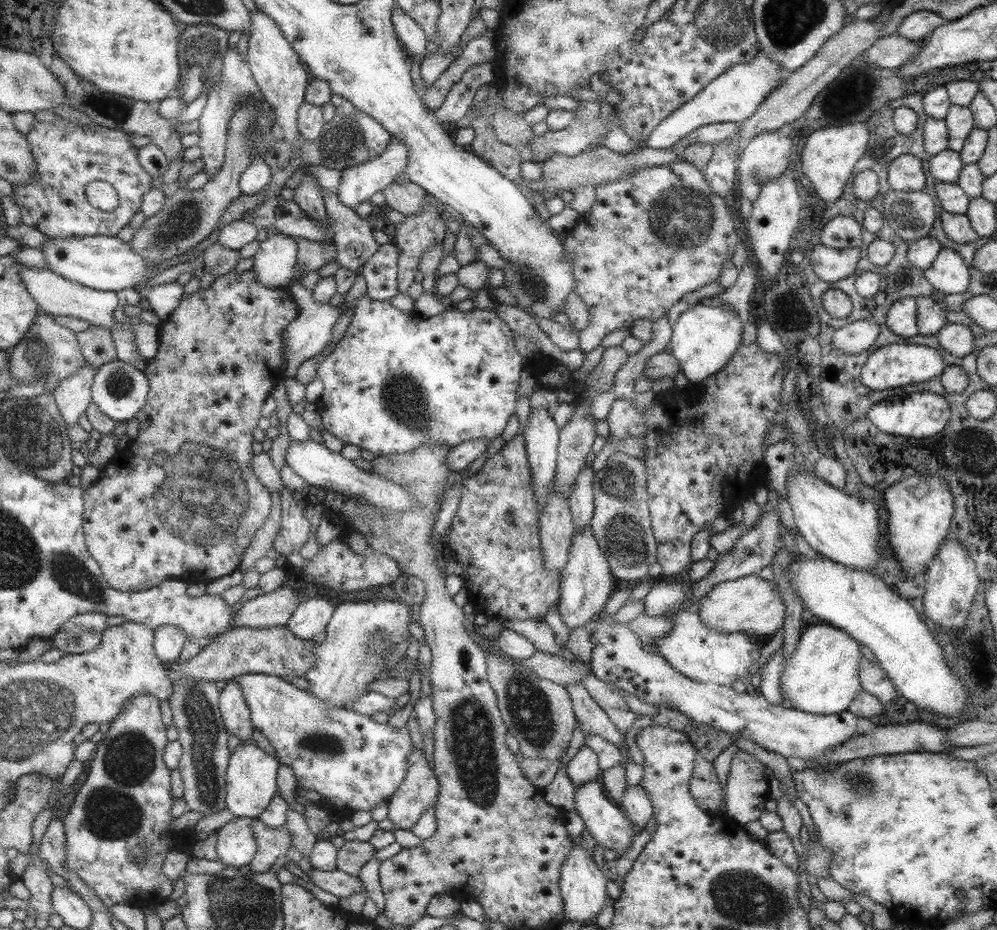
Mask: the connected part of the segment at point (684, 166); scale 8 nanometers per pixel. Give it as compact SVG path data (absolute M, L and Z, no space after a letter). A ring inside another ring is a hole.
M675 161L671 164L640 168L634 170L631 174L622 176L620 179L599 183L593 186L595 190L595 200L593 200L591 209L587 214L581 215L581 220L577 221L574 227L565 231L562 242L564 251L566 252L565 258L569 258L569 262L573 264L573 277L575 278L573 292L581 297L581 300L584 301L590 314L588 326L577 332L578 348L584 354L591 352L591 350L599 346L601 339L603 339L606 334L621 328L621 326L626 326L629 329L631 324L637 319L647 319L651 322L660 319L663 315L667 314L669 308L684 294L693 292L700 286L715 282L719 274L721 274L723 262L725 262L725 260L731 260L733 248L735 248L735 242L737 242L737 236L733 236L731 218L729 218L729 214L727 214L729 210L727 206L725 206L725 202L721 200L721 197L711 193L710 188L704 181L702 173L703 171L699 171L693 164L689 164L685 161Z

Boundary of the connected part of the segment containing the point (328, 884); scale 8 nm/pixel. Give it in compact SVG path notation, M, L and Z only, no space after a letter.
M312 868L307 875L316 886L334 894L339 899L353 896L357 892L362 892L365 898L367 897L365 888L361 885L361 880L343 870L328 871Z

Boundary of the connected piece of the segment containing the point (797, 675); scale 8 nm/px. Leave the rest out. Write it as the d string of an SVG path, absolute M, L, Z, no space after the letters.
M829 625L809 626L803 628L796 650L786 658L782 664L779 676L779 692L782 703L789 703L793 709L817 715L831 715L846 711L849 704L857 698L862 691L858 677L858 662L861 659L860 647L851 639L848 633L834 629Z

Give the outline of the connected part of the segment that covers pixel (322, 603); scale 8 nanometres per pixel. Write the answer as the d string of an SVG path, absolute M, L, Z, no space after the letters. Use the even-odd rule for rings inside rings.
M320 596L304 598L292 612L287 627L296 637L316 640L324 635L335 611L336 606Z

